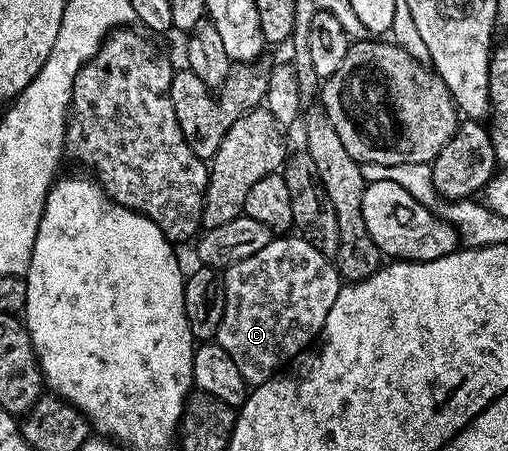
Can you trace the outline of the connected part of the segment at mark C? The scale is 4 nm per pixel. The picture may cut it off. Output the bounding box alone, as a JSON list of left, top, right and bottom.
[216,236,342,388]

